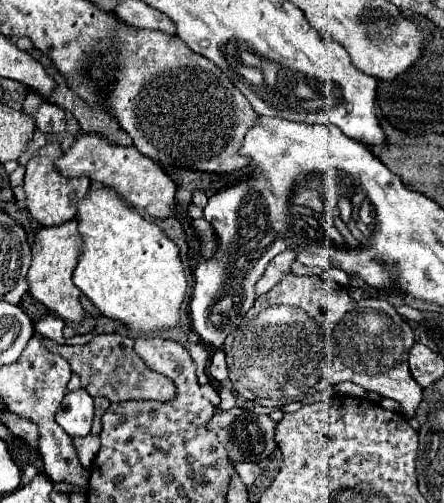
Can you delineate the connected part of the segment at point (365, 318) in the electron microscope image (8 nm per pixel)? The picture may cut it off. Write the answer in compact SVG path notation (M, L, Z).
M291 271L285 273L269 293L253 303L245 313L243 323L229 333L223 343L233 391L263 407L277 409L291 401L303 401L329 385L351 381L381 397L395 399L407 415L407 405L419 405L423 399L423 387L411 377L407 363L409 351L415 343L413 329L399 313L375 309L373 301L375 299L371 297L355 301L345 287L327 283L321 277L305 277Z

